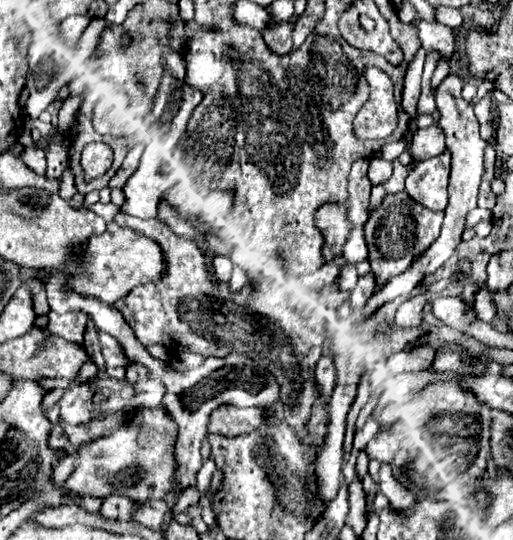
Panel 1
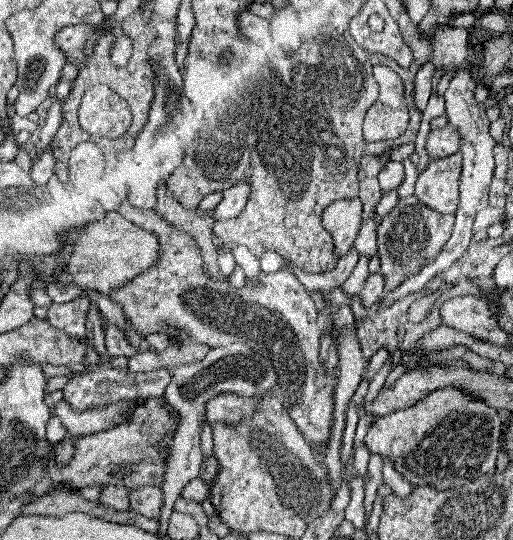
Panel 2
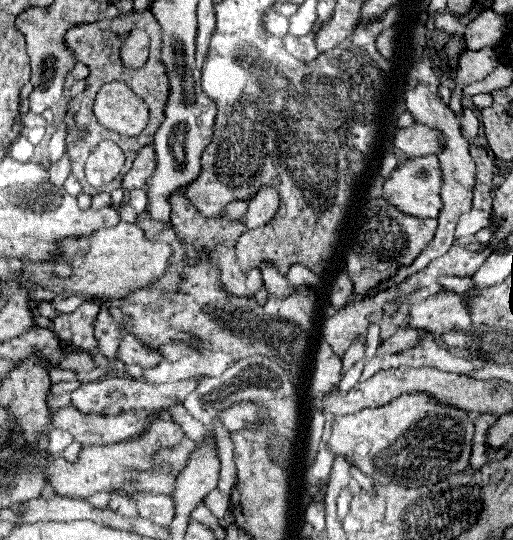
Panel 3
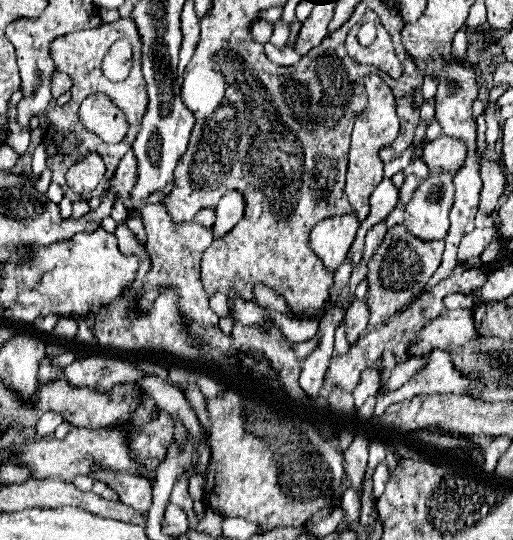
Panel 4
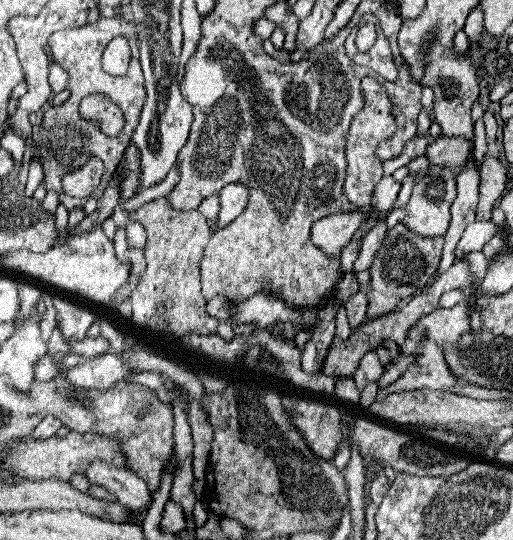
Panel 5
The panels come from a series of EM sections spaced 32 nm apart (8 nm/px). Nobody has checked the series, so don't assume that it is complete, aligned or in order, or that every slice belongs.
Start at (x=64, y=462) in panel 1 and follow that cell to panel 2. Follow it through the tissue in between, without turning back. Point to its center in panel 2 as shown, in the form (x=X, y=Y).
(x=65, y=449)

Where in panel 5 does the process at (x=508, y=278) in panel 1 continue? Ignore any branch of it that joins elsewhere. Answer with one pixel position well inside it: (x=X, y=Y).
(x=502, y=277)

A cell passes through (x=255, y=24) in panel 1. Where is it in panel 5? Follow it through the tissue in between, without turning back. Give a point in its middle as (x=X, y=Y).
(x=263, y=28)

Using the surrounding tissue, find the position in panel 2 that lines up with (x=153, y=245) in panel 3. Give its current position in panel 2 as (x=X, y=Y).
(x=137, y=235)

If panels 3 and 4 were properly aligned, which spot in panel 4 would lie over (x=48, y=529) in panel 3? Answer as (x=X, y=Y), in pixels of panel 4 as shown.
(x=37, y=516)

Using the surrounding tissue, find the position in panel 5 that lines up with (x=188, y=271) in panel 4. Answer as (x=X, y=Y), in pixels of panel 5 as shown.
(x=187, y=269)

